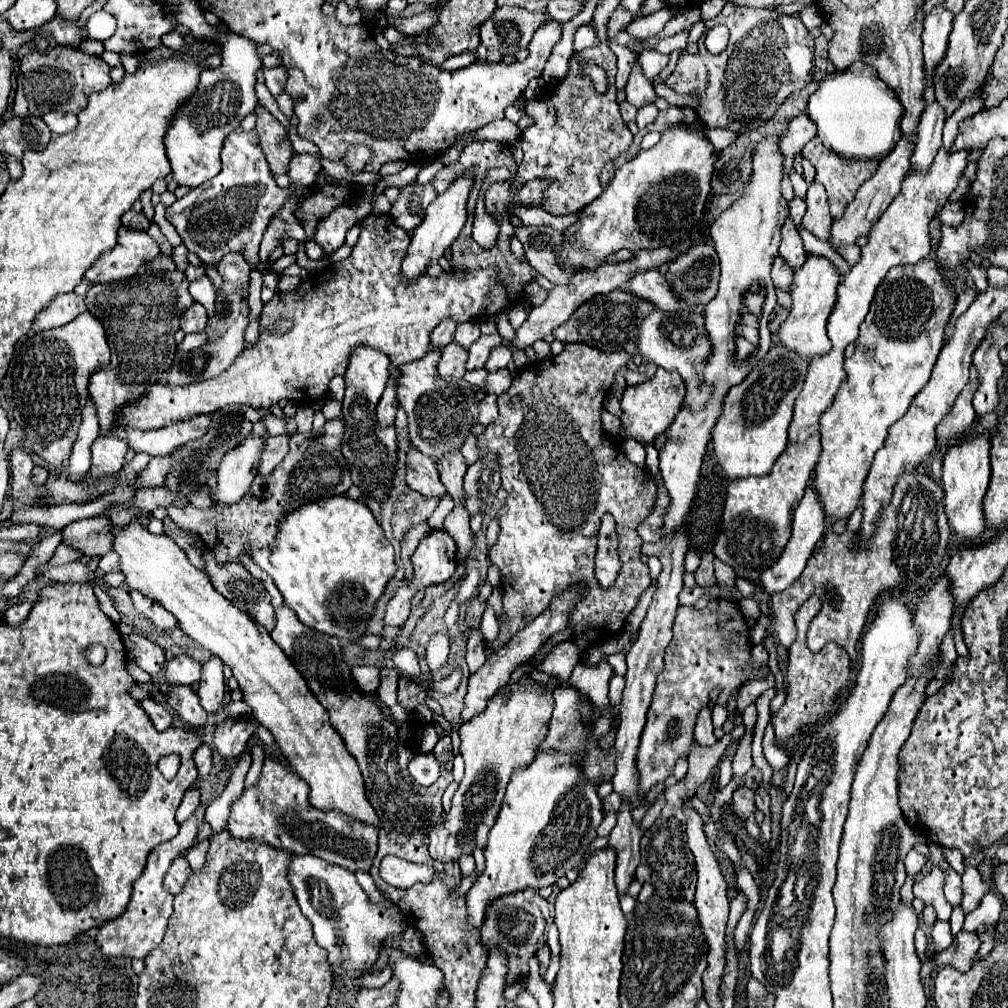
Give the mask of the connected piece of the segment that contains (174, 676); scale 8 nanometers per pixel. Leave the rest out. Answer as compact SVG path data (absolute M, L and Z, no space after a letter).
M186 654L174 656L172 660L166 662L164 674L166 674L166 680L170 684L186 684L186 686L192 686L192 684L196 684L200 680L200 662L192 660Z

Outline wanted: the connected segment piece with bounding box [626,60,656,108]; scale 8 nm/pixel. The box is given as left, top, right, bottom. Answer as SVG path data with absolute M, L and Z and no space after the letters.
M636 60L634 66L632 66L628 84L626 84L626 100L640 108L640 106L644 106L646 102L652 102L654 98L656 98L654 86L652 86L652 82L644 76L642 66L640 66L638 60Z

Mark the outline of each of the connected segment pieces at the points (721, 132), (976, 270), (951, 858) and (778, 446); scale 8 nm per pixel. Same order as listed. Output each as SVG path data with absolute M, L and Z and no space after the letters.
M706 128L706 138L708 138L708 142L710 144L714 144L714 148L716 150L722 150L722 148L726 148L734 138L736 138L736 134L732 134L732 132L728 132L728 130L724 130L724 128L712 128L712 130L708 130Z
M966 261L966 268L971 275L973 282L978 290L978 292L985 292L988 288L988 279L985 270L973 264L971 261Z
M944 848L944 856L948 863L958 872L958 874L962 875L965 869L964 866L964 857L959 850L956 849L948 849Z
M774 340L768 356L756 364L746 380L730 388L724 398L724 412L712 430L714 458L726 480L770 474L774 462L786 448L794 400L802 390L806 370L808 368L798 354Z

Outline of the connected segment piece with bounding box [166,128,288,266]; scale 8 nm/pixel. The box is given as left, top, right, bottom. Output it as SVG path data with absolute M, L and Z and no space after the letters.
M234 130L224 140L222 170L184 198L166 208L166 218L176 226L186 248L202 258L206 266L216 266L220 258L234 250L244 250L250 264L258 264L258 246L268 228L270 218L284 206L288 192L278 188L268 162L258 144L256 132Z

